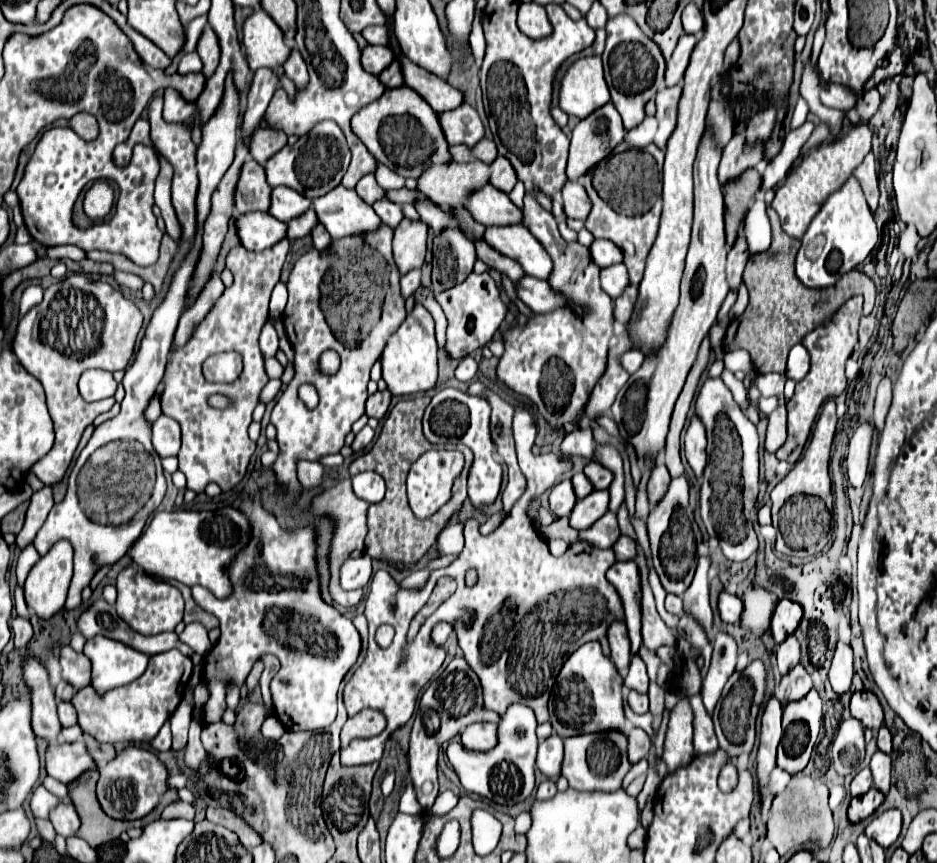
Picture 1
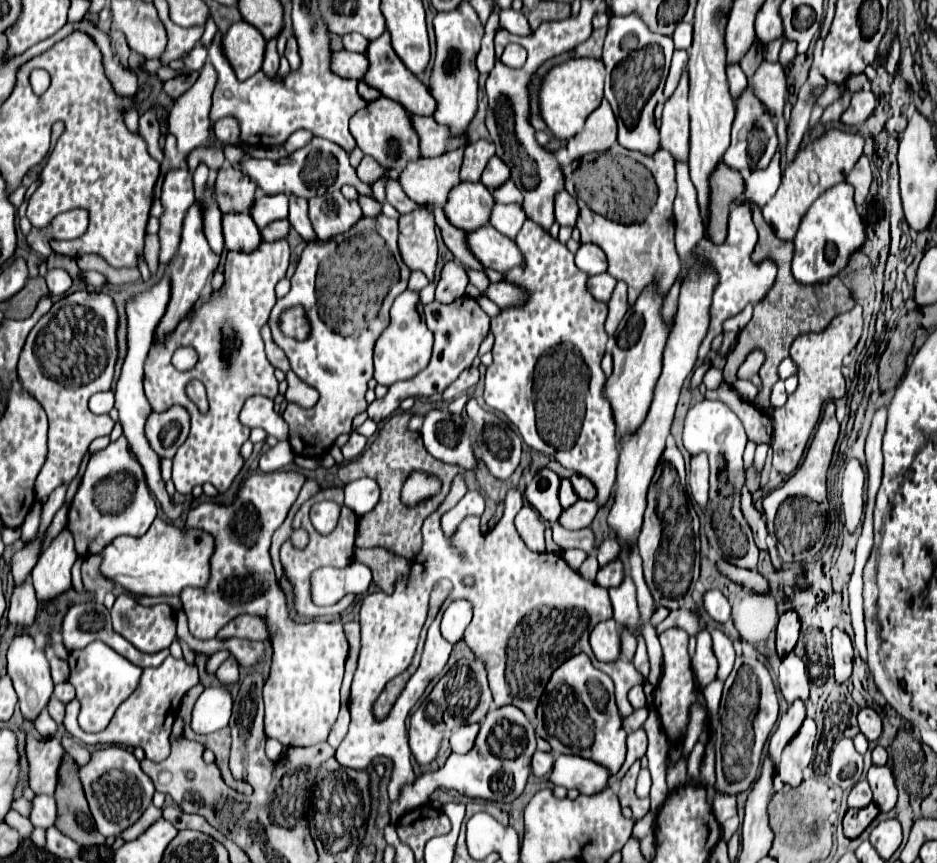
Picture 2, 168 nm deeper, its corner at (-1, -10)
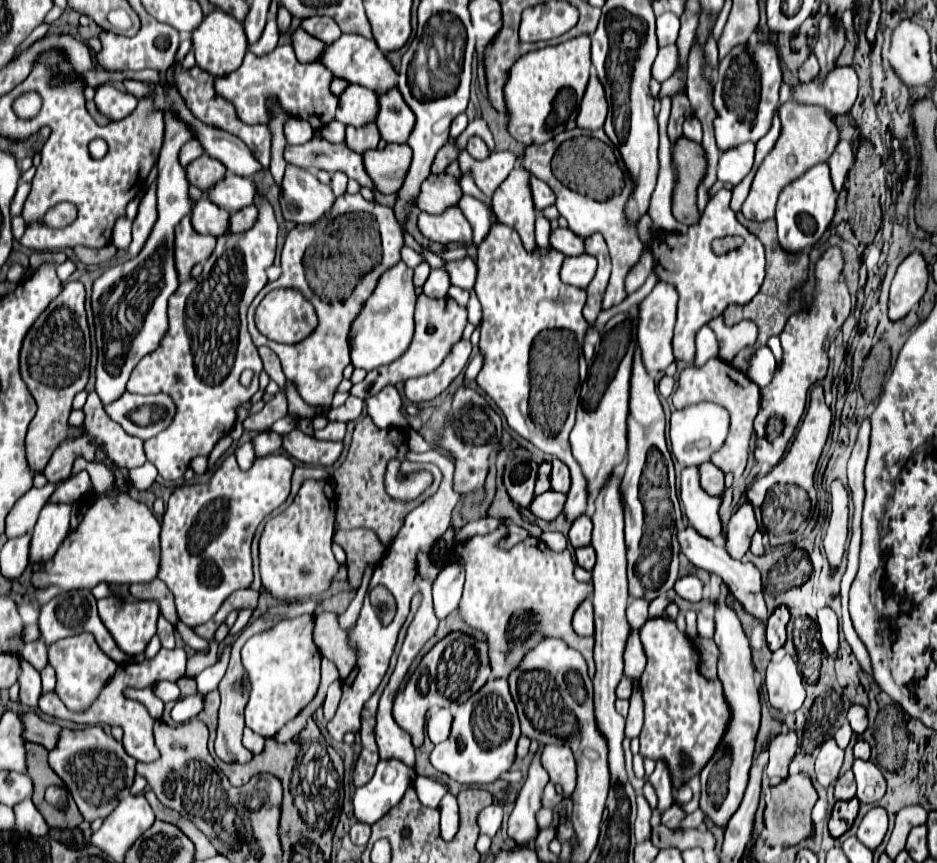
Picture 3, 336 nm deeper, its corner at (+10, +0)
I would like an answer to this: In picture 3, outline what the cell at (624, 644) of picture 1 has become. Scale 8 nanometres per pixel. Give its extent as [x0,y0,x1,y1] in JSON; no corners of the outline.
[573,600,593,636]

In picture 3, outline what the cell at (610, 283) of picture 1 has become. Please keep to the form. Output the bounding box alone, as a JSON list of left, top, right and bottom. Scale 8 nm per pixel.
[559,252,597,288]

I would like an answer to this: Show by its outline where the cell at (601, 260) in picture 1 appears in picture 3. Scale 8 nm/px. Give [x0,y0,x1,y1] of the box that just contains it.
[549,228,585,256]

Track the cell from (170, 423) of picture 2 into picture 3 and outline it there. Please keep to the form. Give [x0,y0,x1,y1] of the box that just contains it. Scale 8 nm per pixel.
[103,392,175,440]

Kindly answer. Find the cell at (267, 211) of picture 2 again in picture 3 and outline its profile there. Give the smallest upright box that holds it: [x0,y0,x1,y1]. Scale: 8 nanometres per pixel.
[207,174,255,212]

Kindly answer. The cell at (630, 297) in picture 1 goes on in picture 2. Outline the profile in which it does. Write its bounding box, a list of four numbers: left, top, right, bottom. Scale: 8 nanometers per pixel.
[606,282,630,336]

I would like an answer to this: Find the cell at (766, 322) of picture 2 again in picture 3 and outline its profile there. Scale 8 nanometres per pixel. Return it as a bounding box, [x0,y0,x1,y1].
[724,212,809,372]

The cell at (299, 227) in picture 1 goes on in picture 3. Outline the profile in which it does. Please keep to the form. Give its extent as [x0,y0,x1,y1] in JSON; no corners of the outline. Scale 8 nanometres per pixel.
[229,206,257,232]

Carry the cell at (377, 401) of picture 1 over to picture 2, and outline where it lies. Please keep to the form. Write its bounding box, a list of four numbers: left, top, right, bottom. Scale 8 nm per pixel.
[366,296,490,422]

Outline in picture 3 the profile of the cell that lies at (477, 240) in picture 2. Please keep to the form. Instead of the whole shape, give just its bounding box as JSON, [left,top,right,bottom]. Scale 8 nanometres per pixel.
[417,206,471,246]

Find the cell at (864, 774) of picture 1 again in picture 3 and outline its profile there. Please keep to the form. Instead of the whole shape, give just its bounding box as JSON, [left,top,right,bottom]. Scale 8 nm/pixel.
[835,770,855,800]

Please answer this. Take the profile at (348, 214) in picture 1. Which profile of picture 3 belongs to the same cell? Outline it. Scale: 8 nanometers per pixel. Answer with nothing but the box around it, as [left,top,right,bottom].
[279,164,335,224]

